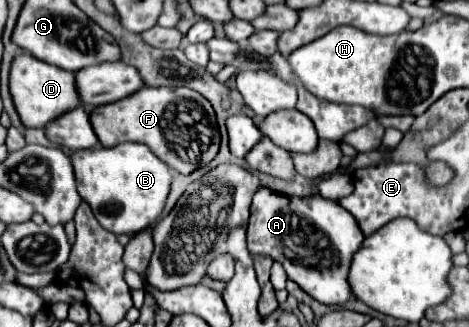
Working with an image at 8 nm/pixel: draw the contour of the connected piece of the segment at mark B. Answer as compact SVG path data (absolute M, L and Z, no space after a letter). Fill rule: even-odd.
M122 143L116 147L92 147L70 157L78 193L92 207L98 223L120 235L136 235L152 225L166 203L172 173L146 145Z

